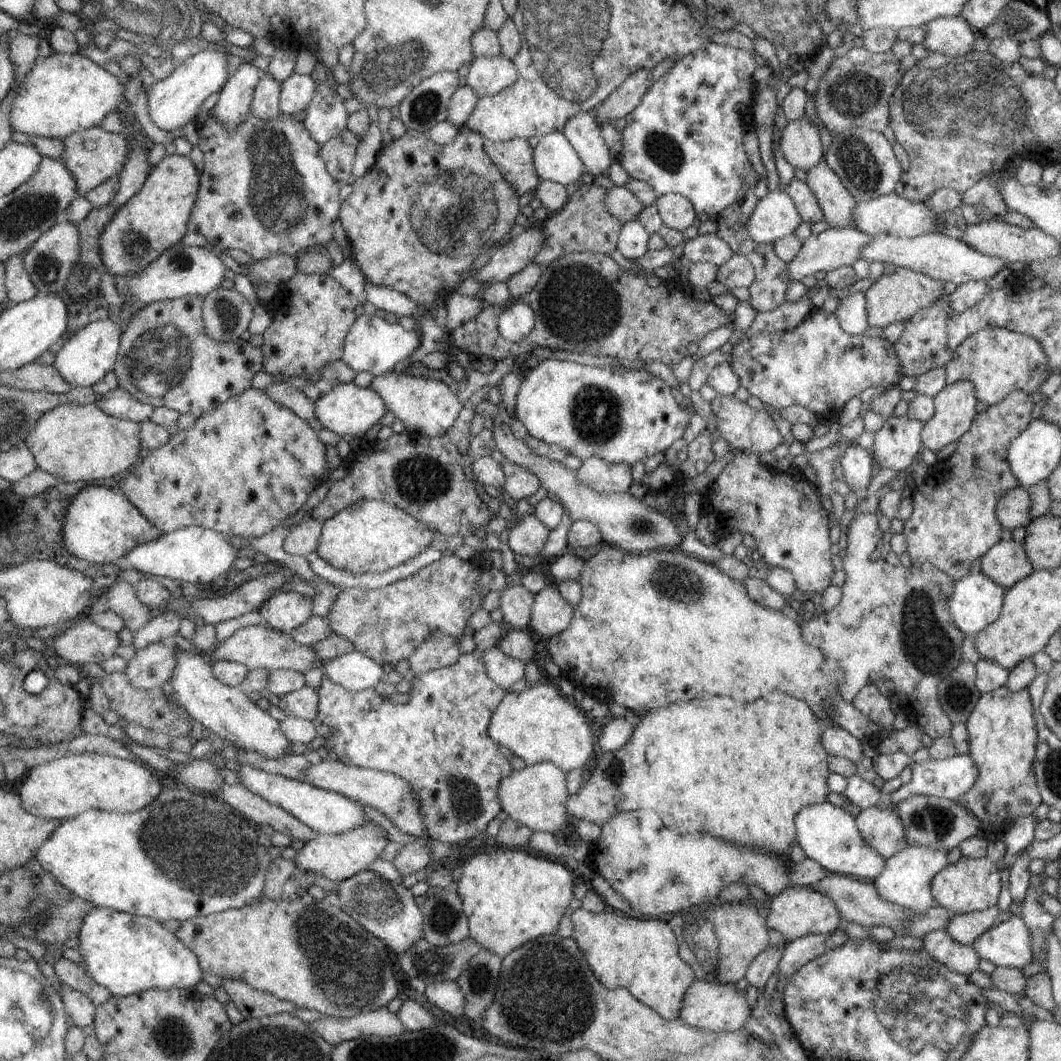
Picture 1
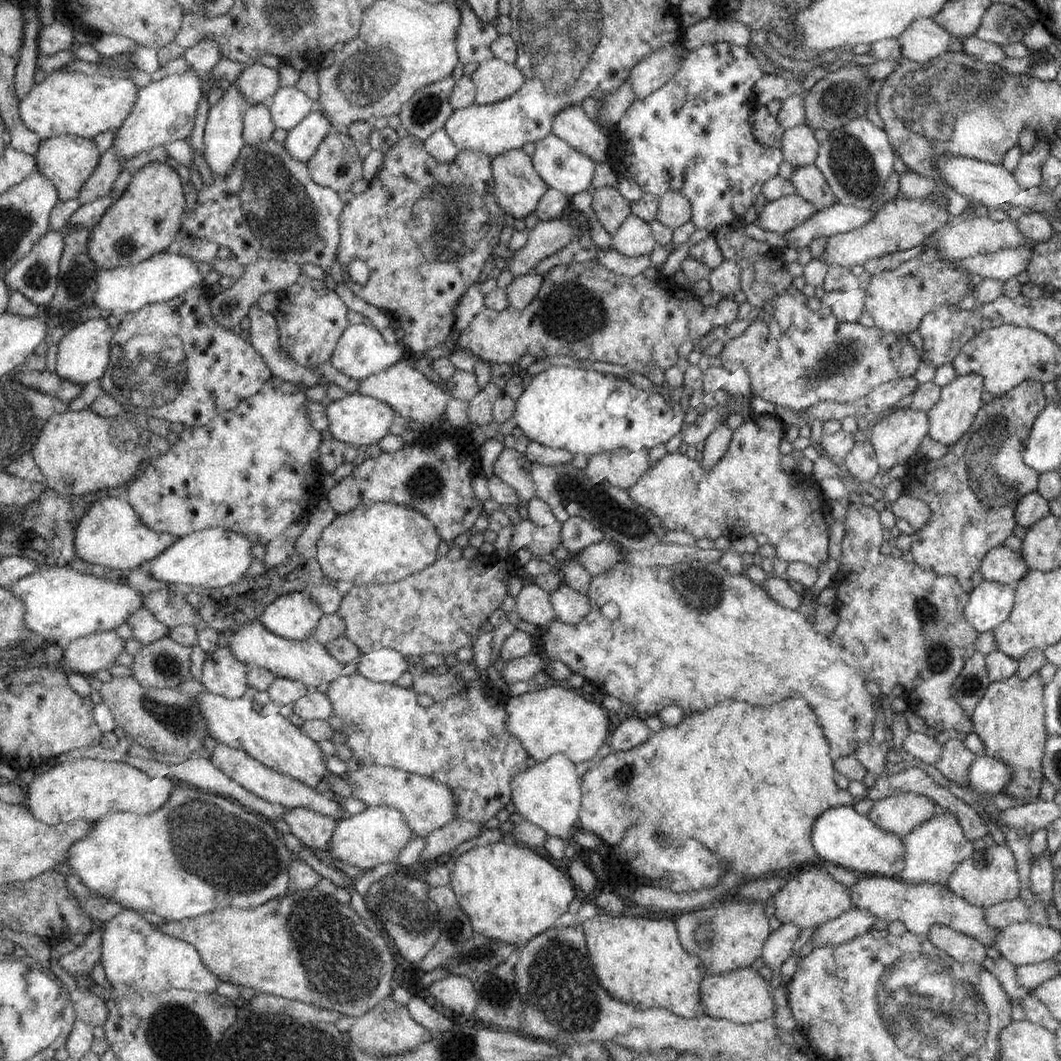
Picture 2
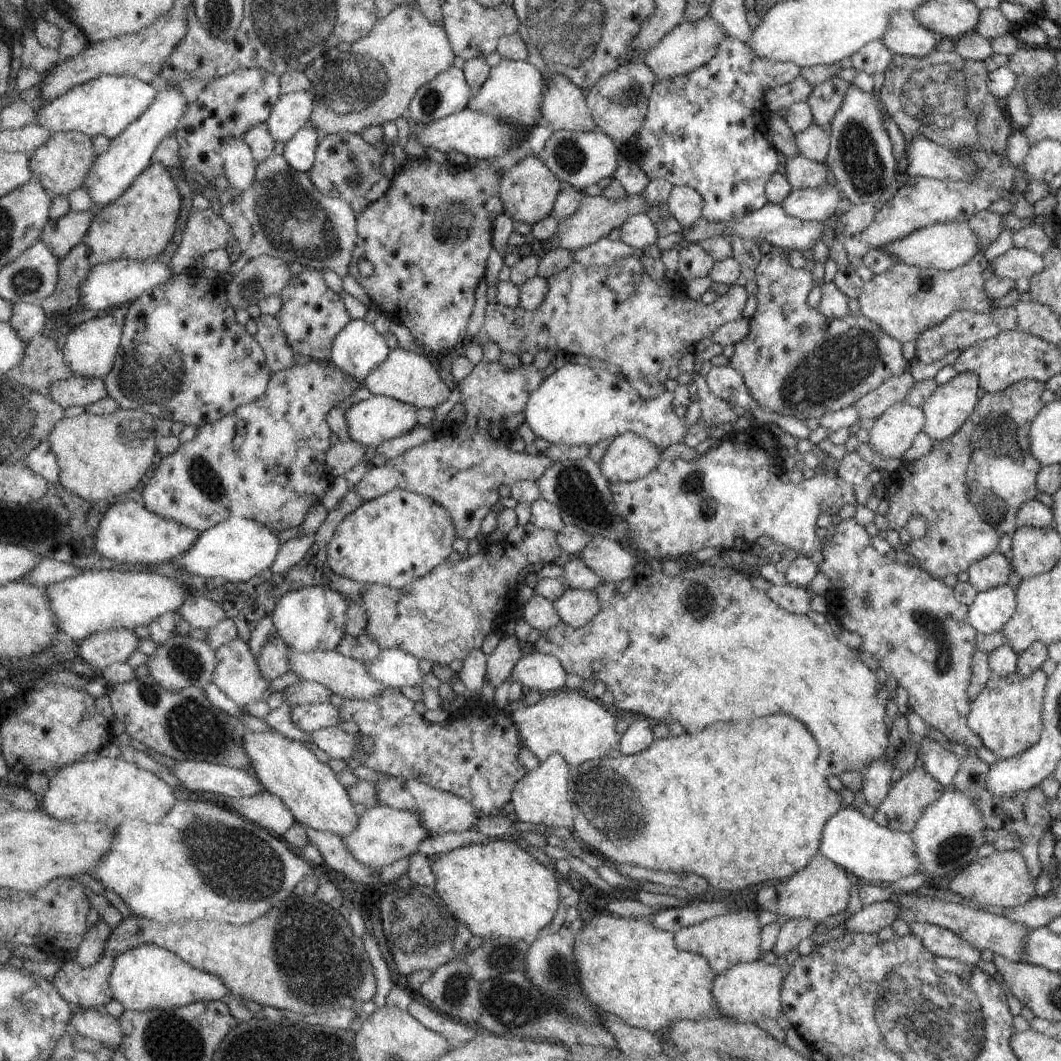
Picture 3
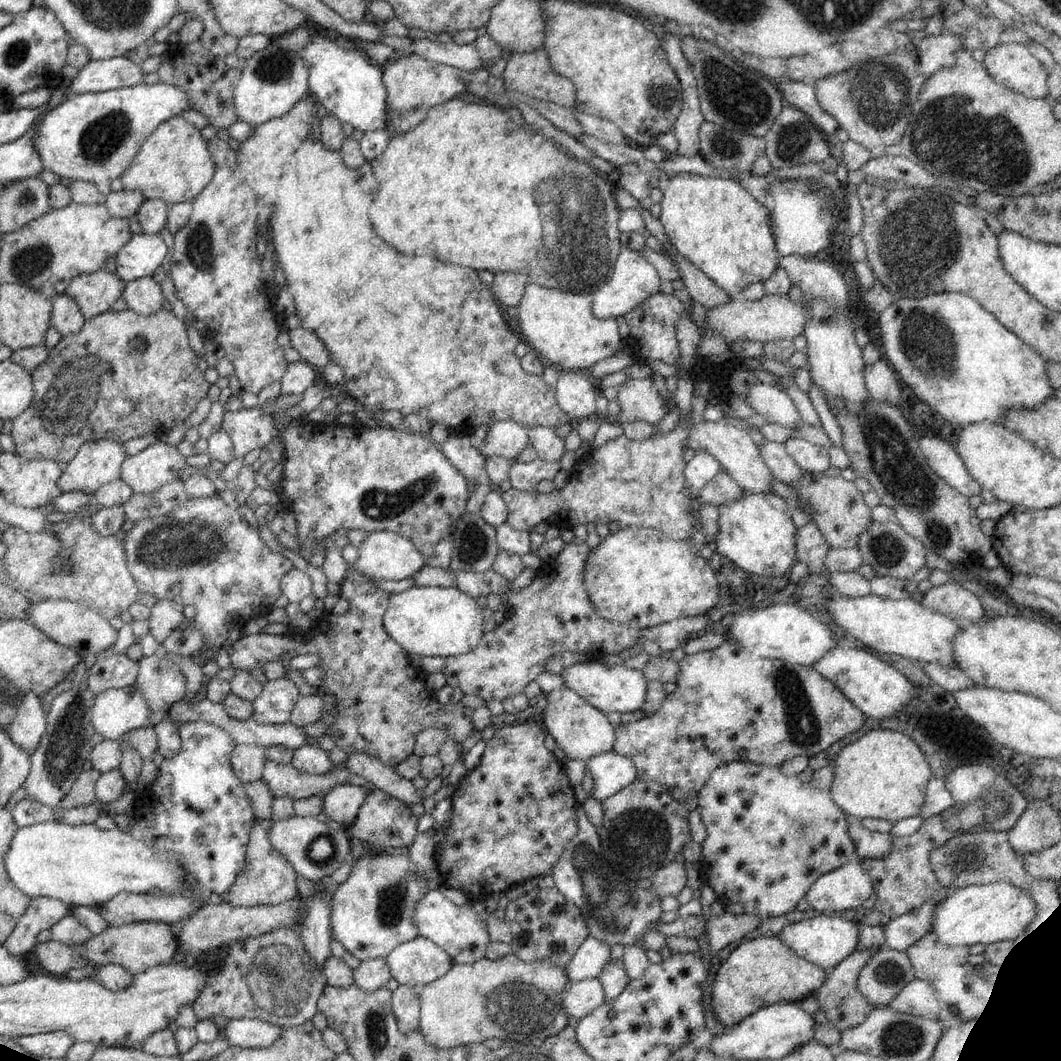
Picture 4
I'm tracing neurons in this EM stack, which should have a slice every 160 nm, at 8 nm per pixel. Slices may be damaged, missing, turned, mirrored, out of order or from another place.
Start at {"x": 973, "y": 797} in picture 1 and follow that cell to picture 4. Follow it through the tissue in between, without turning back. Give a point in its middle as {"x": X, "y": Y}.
{"x": 172, "y": 163}

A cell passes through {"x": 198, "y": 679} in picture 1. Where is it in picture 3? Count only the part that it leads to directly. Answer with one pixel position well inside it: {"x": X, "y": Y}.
{"x": 312, "y": 790}

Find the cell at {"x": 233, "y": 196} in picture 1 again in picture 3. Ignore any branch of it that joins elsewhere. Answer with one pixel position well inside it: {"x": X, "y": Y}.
{"x": 285, "y": 216}

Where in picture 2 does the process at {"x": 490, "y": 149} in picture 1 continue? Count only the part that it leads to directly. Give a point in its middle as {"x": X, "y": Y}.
{"x": 519, "y": 188}

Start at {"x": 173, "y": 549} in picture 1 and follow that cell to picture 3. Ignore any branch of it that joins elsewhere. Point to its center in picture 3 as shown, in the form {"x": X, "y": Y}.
{"x": 240, "y": 549}

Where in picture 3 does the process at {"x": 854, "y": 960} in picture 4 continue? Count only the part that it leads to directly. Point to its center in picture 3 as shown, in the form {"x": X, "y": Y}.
{"x": 66, "y": 234}

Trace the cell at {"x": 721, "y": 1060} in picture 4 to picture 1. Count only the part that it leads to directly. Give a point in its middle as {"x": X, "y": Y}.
{"x": 67, "y": 93}

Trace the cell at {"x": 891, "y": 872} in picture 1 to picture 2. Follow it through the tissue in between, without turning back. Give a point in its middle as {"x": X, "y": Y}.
{"x": 933, "y": 851}

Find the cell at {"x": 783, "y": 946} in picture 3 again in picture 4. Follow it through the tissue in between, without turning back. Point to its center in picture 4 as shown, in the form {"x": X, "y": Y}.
{"x": 466, "y": 57}

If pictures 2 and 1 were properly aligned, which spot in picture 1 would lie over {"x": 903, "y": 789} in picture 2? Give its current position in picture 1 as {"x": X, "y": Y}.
{"x": 898, "y": 792}

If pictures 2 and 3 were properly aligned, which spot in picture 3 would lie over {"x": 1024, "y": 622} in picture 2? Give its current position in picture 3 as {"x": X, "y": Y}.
{"x": 1019, "y": 625}

